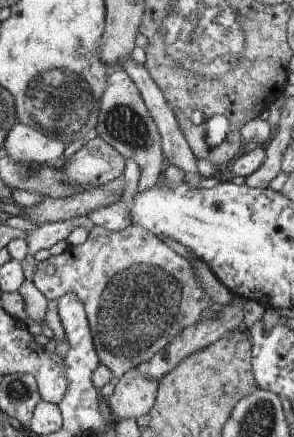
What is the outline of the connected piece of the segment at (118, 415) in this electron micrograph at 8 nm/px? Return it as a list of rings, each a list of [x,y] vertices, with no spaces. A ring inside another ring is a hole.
[[[144,365],[134,367],[115,382],[114,392],[107,401],[116,421],[138,418],[153,408],[159,381],[151,379],[146,370]]]

